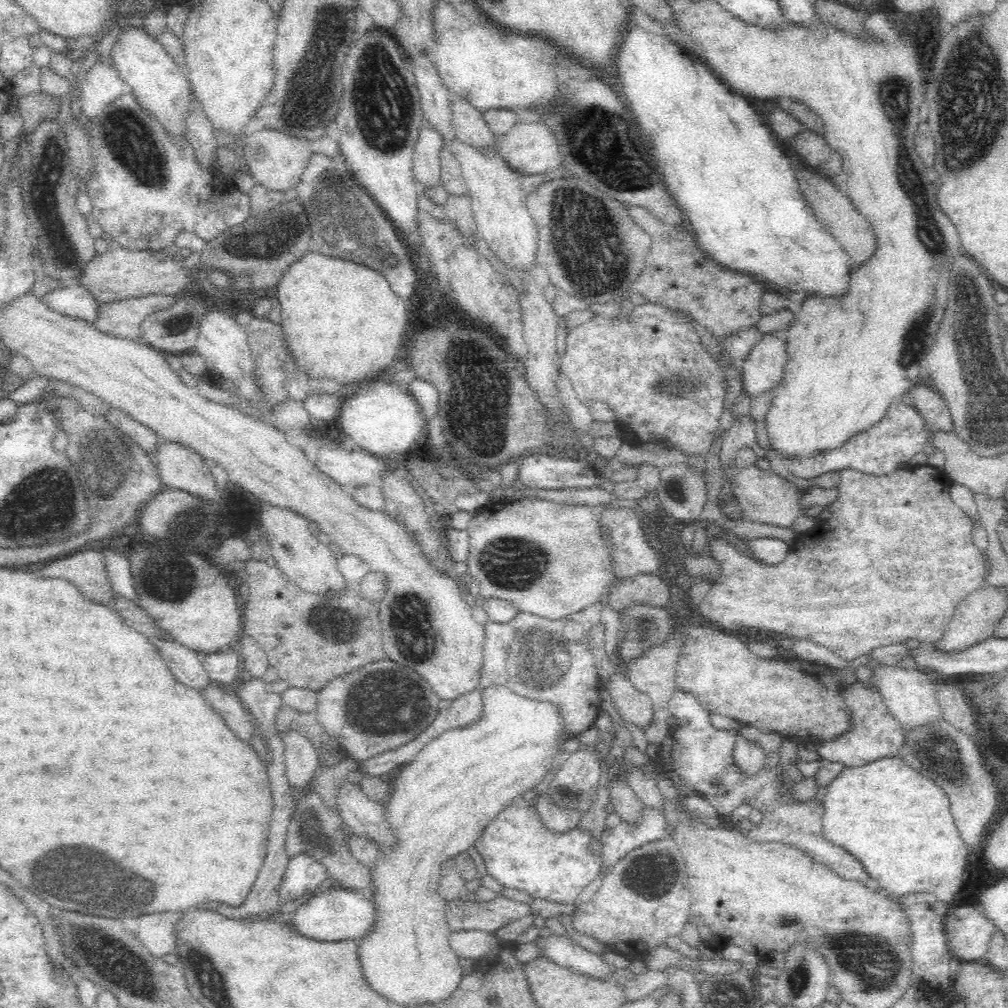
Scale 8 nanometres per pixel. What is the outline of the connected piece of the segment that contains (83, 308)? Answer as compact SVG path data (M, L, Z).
M82 284L60 286L47 292L43 296L43 301L58 310L60 314L68 314L90 323L95 323L101 313L102 304L99 299Z

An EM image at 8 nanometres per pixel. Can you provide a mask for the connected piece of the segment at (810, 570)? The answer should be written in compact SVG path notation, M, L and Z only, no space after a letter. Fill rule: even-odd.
M925 464L897 468L893 473L885 474L884 476L868 475L854 470L841 470L839 473L841 483L837 490L837 498L835 502L832 502L832 505L828 506L831 517L826 520L818 519L814 526L818 530L818 534L812 534L812 536L808 537L806 536L806 531L802 531L802 534L796 540L796 544L802 544L802 546L800 548L794 546L788 552L786 558L777 565L769 565L754 558L746 557L734 547L731 547L729 543L722 543L722 539L712 539L711 545L707 547L707 553L721 565L721 574L714 581L710 592L706 594L704 600L698 605L699 612L721 629L738 629L741 626L748 626L748 628L759 628L775 632L778 638L789 637L794 640L808 640L808 642L826 648L831 653L836 654L838 658L846 663L864 656L864 654L868 655L882 646L900 644L906 640L918 640L923 647L932 648L936 646L943 639L944 633L949 629L957 604L965 596L968 596L970 592L986 583L985 576L988 570L985 553L972 544L974 521L952 502L952 498L950 498L951 483L948 482L942 469L932 465ZM920 482L926 482L926 488L930 486L930 488L938 488L942 492L930 492L930 498L924 500L922 498L924 496L922 490L918 490Z

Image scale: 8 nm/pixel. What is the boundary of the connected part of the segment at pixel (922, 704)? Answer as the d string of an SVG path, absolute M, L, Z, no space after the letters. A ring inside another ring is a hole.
M876 663L876 666L872 667L869 685L874 686L876 691L880 693L882 703L888 709L888 713L903 728L920 726L928 720L941 718L940 707L938 707L934 691L932 691L930 676L918 671L918 668L906 669L899 667L899 665Z

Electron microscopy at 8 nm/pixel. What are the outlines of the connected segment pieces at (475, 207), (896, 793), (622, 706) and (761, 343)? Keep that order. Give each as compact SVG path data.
M456 136L446 142L446 147L461 164L477 238L488 244L498 260L508 266L528 266L534 262L536 227L525 205L527 194L521 186L521 175L512 171L501 152L490 146L470 146Z
M901 757L898 758L881 758L877 761L861 767L846 767L827 787L827 794L823 798L824 801L824 816L823 816L823 834L826 836L825 840L830 840L832 844L838 844L842 848L846 848L850 854L854 854L862 864L864 869L870 872L872 878L878 880L878 884L882 888L886 888L890 895L894 898L909 896L919 896L920 892L928 892L928 894L936 895L936 899L950 902L954 898L954 894L960 890L960 880L962 880L962 874L966 870L966 858L968 858L968 850L971 850L964 844L964 840L960 838L958 830L956 830L956 824L954 824L954 818L950 814L950 802L948 802L948 796L944 794L944 790L940 786L936 786L932 780L924 778L922 774L918 774L916 770L912 770L910 766L906 766L905 762L902 762Z
M622 668L614 673L608 691L622 720L638 726L642 733L653 725L653 708L650 699L632 689L632 685L624 677Z
M763 335L747 355L741 373L743 389L751 398L778 386L784 376L788 358L785 335Z

